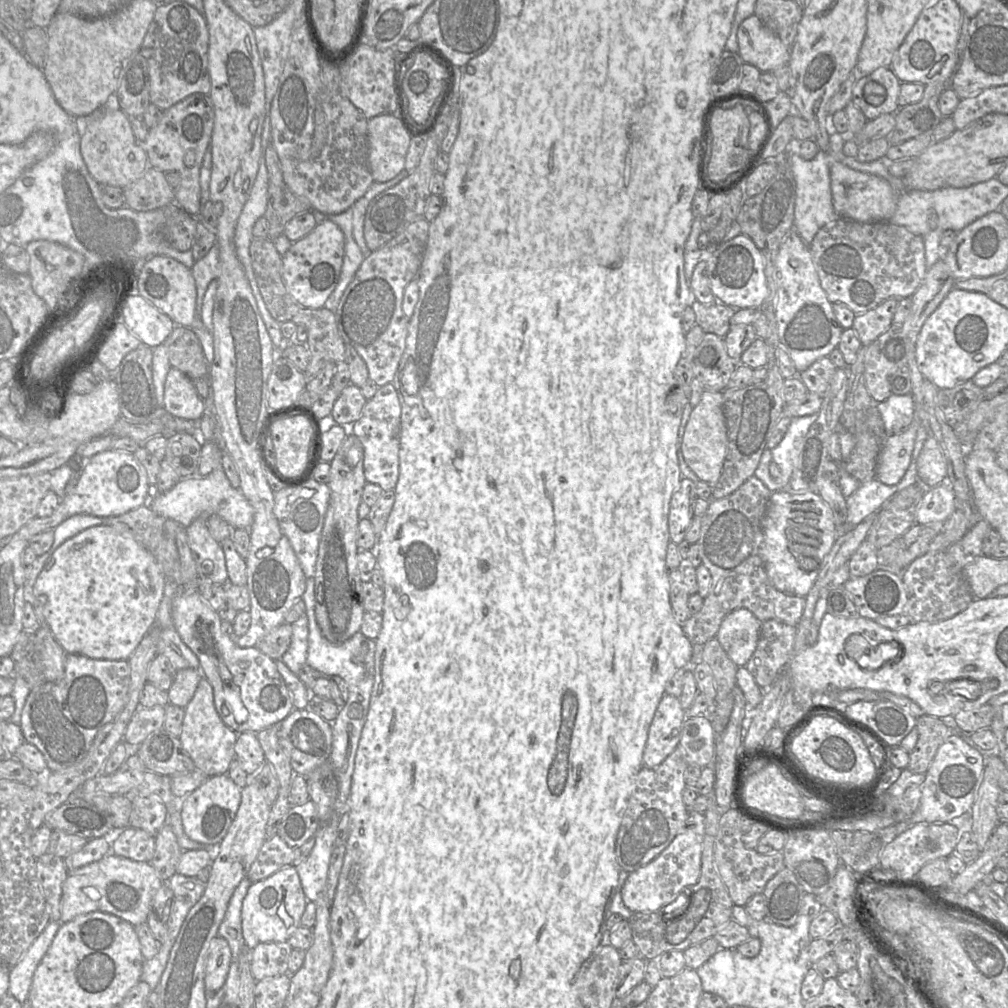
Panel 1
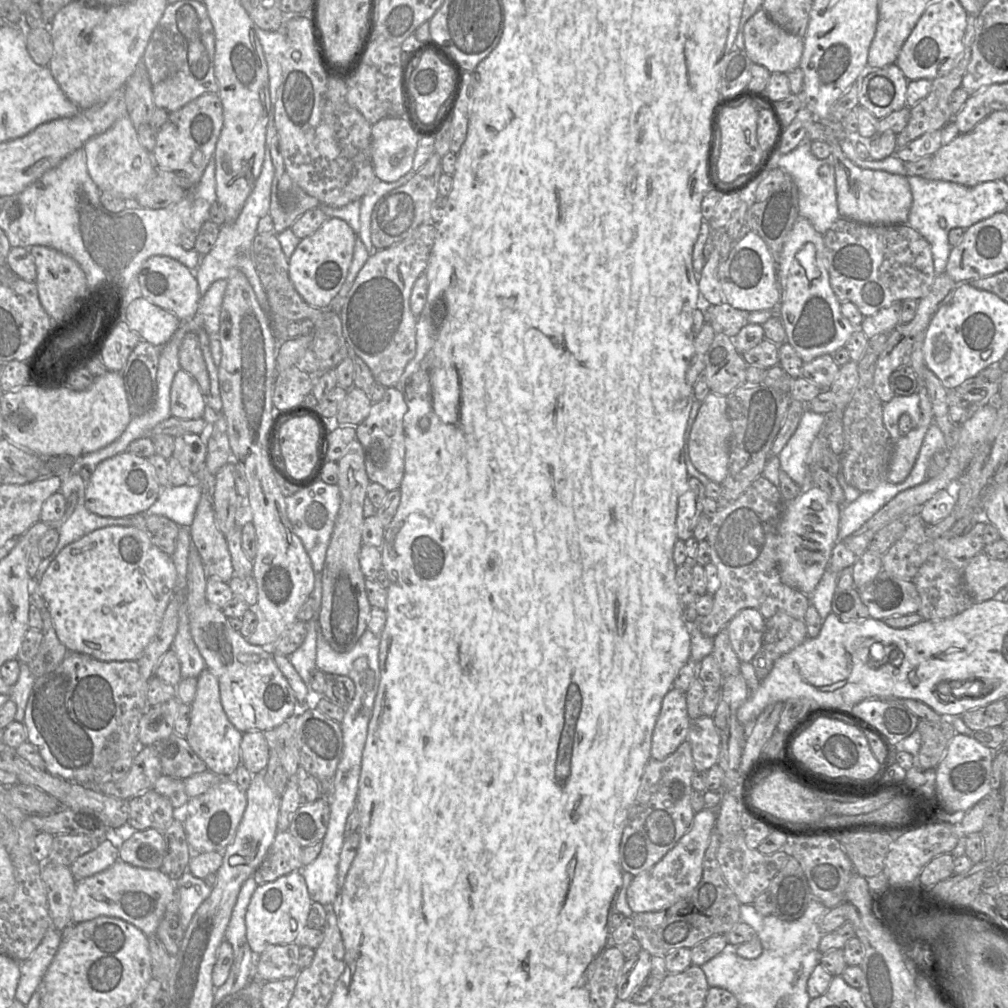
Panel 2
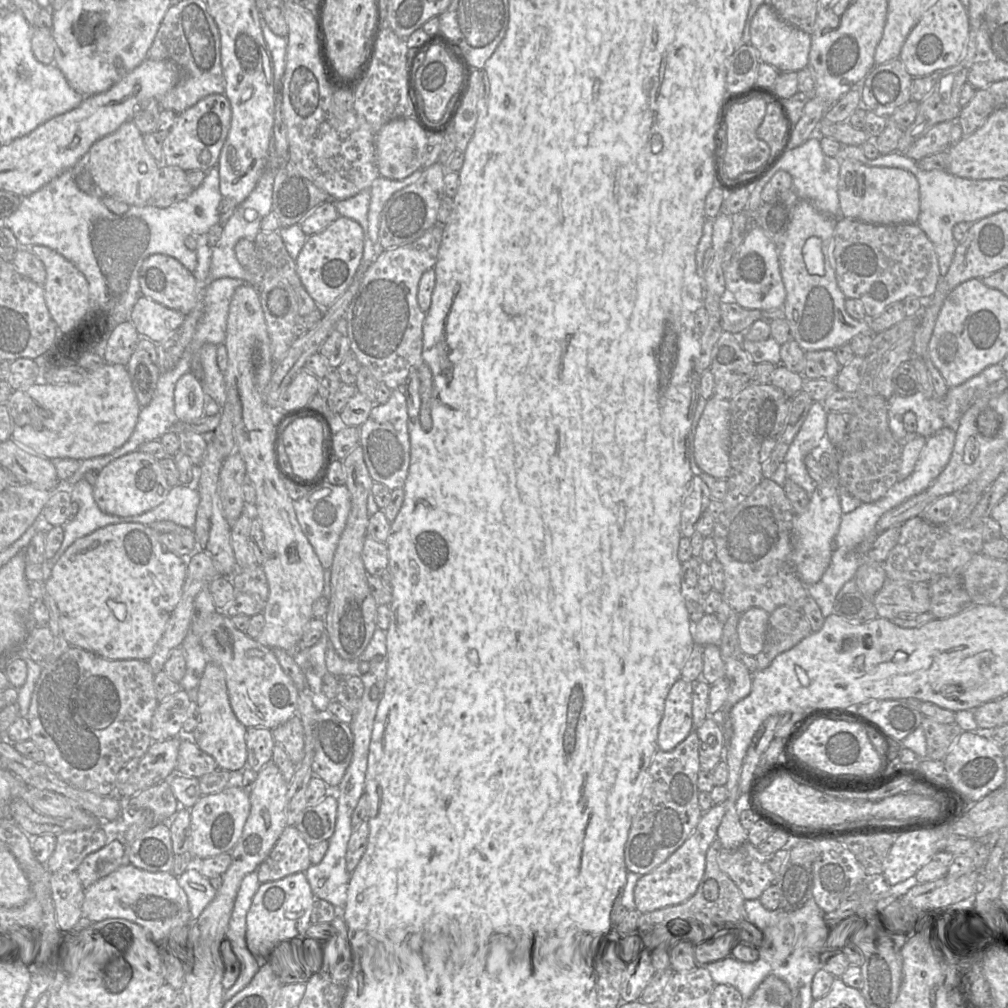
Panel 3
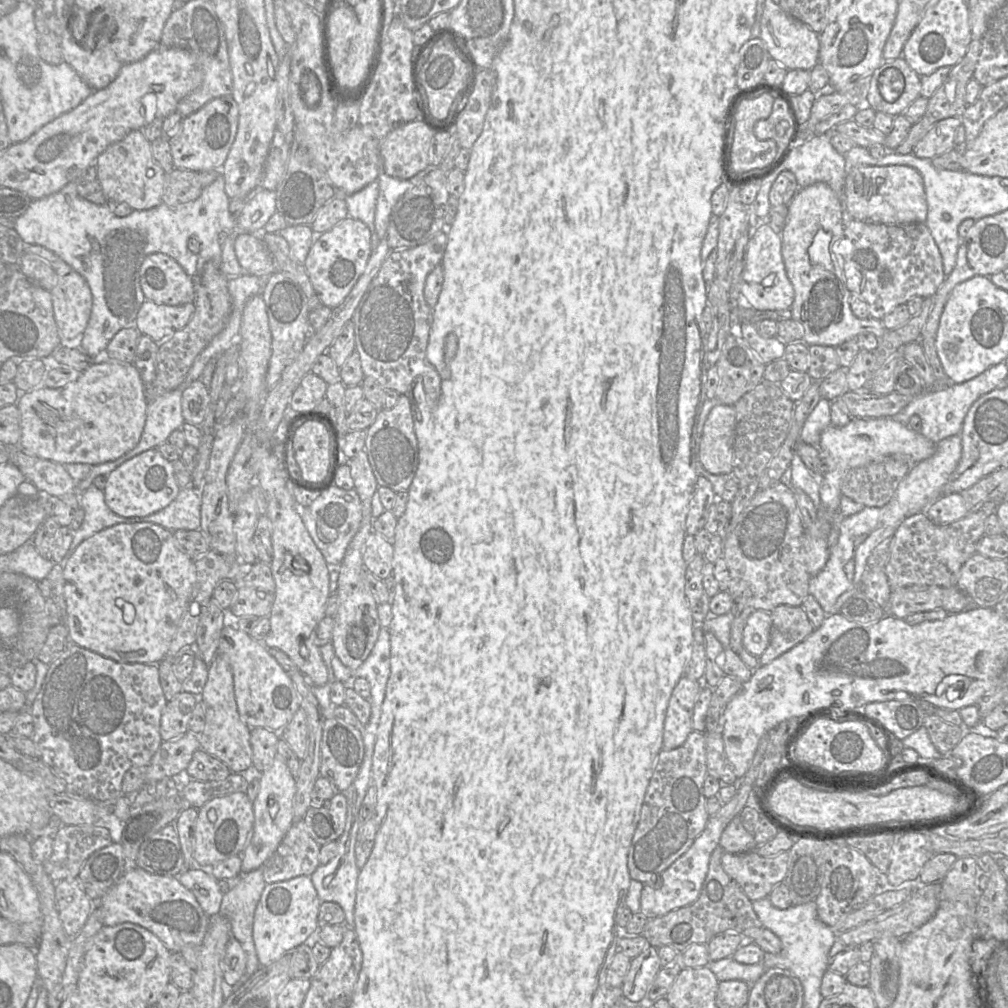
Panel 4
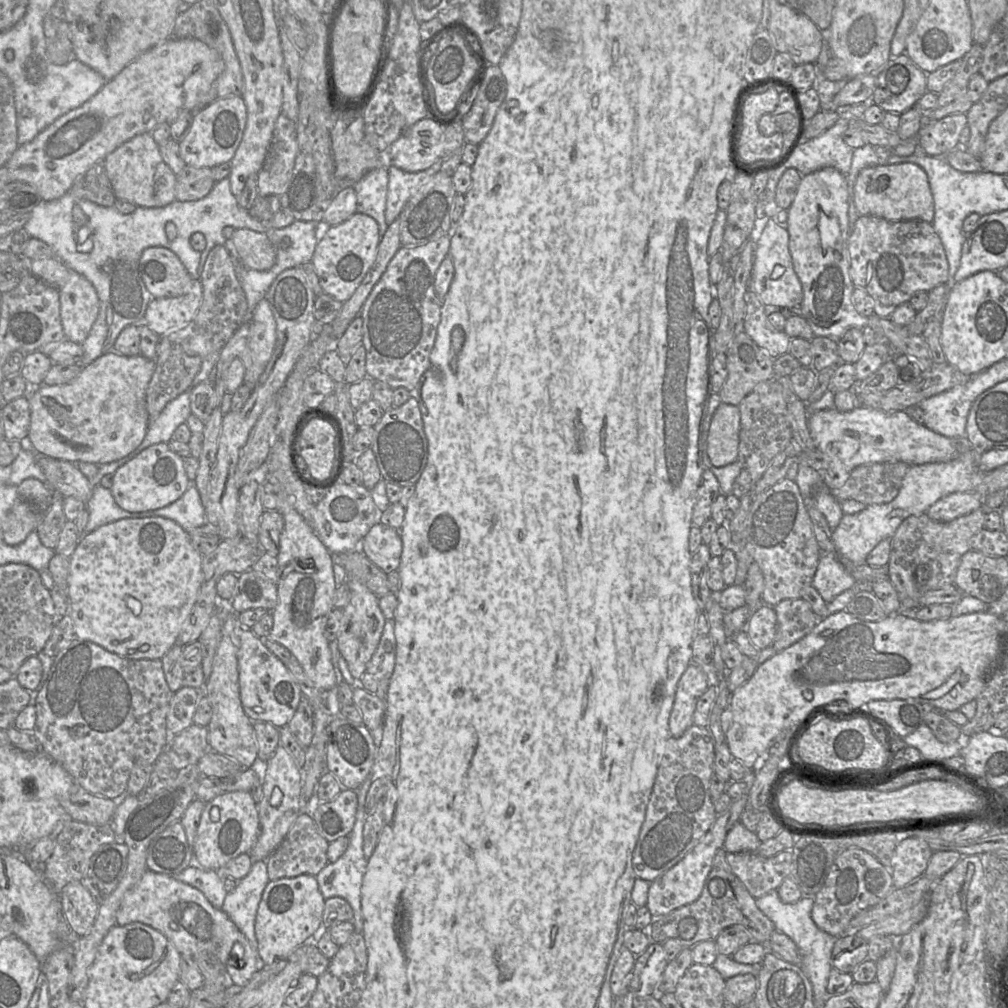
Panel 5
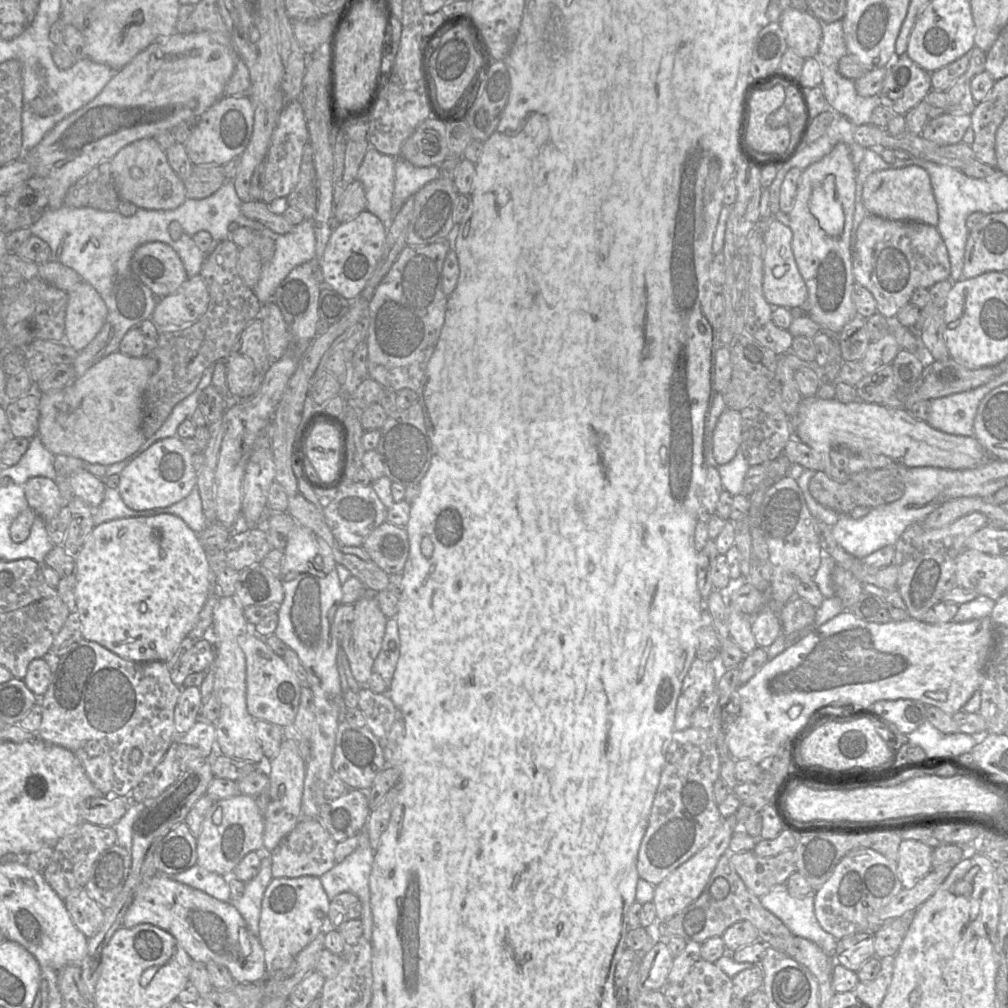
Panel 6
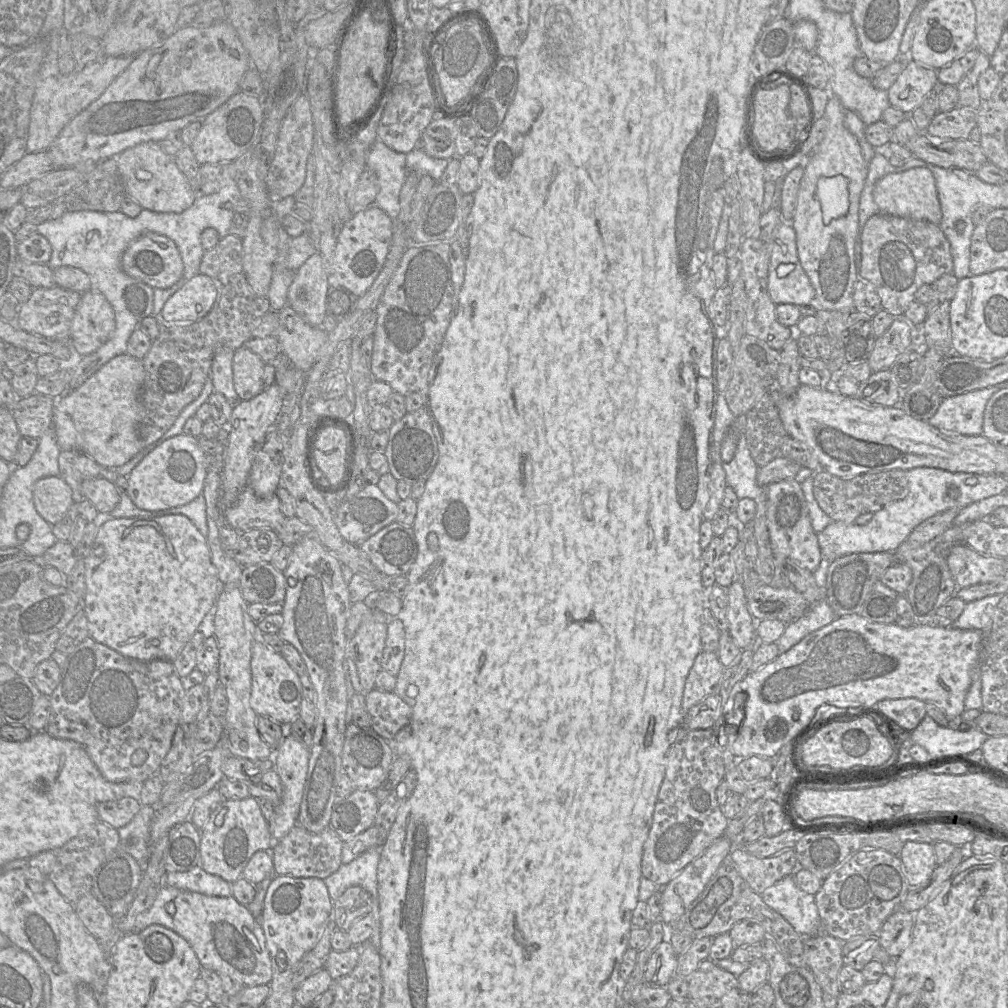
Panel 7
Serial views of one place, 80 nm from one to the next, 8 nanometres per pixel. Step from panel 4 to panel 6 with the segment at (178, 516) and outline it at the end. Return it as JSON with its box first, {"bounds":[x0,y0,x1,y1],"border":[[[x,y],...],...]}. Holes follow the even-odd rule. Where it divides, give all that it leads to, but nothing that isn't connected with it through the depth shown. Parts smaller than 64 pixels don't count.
{"bounds":[145,486,206,533],"border":[[[196,486],[184,499],[171,506],[145,511],[150,511],[152,516],[159,514],[176,515],[195,533],[201,532],[206,528],[206,519],[203,513],[202,501]]]}

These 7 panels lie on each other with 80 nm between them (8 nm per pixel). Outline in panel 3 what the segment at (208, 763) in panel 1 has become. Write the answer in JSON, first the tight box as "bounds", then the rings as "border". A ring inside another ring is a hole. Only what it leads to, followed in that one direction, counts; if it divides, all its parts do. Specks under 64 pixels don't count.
{"bounds":[185,662,247,771],"border":[[[208,662],[199,686],[195,691],[194,701],[199,708],[200,721],[193,733],[185,736],[191,736],[191,739],[202,751],[212,756],[217,763],[218,769],[226,771],[242,771],[247,767],[247,728],[237,719],[231,708],[226,684],[226,674],[220,665],[214,662]]]}

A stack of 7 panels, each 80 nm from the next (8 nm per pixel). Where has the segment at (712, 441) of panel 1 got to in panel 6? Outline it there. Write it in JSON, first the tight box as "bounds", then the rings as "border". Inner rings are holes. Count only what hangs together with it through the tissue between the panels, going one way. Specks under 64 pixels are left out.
{"bounds":[713,408,742,465],"border":[[[726,408],[719,416],[713,430],[713,457],[720,465],[730,462],[740,449],[742,440],[742,415],[740,411]]]}

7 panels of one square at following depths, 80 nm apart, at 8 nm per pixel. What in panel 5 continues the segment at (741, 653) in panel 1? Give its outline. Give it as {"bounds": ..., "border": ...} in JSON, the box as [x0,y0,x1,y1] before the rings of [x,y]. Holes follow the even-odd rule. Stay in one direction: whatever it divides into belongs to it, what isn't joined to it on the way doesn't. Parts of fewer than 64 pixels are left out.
{"bounds":[747,605,777,650],"border":[[[763,605],[749,619],[747,635],[758,650],[772,645],[777,630],[777,617],[774,607]]]}

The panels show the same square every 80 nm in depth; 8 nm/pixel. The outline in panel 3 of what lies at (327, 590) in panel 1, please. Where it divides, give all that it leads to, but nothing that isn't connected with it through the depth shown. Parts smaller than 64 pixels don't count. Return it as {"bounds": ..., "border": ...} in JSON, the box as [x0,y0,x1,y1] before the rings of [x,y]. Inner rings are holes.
{"bounds":[324,445,378,660],"border":[[[361,445],[343,459],[342,464],[346,473],[345,486],[351,495],[351,509],[330,568],[331,595],[324,622],[330,643],[337,654],[345,660],[354,660],[364,652],[377,629],[378,604],[370,593],[362,559],[369,522],[367,500],[374,481],[364,461]]]}

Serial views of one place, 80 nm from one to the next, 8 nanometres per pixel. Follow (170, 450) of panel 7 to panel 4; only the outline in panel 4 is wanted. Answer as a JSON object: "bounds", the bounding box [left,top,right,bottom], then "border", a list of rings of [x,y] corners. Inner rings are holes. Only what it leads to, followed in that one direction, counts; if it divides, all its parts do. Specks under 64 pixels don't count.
{"bounds":[103,448,178,517],"border":[[[156,448],[146,450],[125,461],[107,476],[103,489],[106,505],[122,517],[147,516],[168,506],[178,495],[172,463]]]}

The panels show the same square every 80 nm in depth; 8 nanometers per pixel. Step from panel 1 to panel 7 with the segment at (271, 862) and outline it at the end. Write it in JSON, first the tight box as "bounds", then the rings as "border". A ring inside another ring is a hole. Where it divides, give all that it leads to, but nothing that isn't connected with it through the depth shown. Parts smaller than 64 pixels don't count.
{"bounds":[271,824,344,880],"border":[[[299,824],[293,826],[280,840],[274,842],[271,854],[276,875],[293,877],[317,877],[322,880],[336,872],[342,865],[341,855],[344,841],[331,828],[313,833]]]}

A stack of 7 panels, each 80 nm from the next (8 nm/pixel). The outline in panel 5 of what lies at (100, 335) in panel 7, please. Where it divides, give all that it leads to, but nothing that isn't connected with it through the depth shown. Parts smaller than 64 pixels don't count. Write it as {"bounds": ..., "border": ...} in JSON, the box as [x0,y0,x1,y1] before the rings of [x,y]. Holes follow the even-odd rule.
{"bounds":[59,271,99,344],"border":[[[71,271],[67,283],[59,289],[60,318],[65,339],[82,344],[98,316],[99,298],[93,285]]]}

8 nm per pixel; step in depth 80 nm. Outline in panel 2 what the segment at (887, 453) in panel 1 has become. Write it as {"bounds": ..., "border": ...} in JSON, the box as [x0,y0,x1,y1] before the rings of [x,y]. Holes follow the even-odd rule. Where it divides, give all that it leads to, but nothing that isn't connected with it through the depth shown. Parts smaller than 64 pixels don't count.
{"bounds":[887,377,933,483],"border":[[[918,377],[916,393],[920,397],[920,422],[916,428],[902,435],[894,443],[887,476],[887,481],[890,483],[900,483],[908,477],[918,457],[925,434],[933,423],[932,404],[923,377]]]}

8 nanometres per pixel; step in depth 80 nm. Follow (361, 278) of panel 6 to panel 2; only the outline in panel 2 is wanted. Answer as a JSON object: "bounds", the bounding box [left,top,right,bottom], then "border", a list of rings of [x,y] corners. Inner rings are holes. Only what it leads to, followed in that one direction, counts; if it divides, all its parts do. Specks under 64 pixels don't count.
{"bounds":[288,218,357,307],"border":[[[329,218],[312,235],[300,239],[288,259],[289,277],[300,296],[314,307],[328,307],[344,284],[352,262],[357,234],[342,219]]]}

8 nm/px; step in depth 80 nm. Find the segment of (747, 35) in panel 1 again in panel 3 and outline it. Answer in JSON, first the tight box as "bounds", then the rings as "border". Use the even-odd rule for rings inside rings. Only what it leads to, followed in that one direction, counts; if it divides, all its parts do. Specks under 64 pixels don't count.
{"bounds":[750,2,811,72],"border":[[[764,2],[753,16],[750,43],[759,51],[762,62],[772,65],[780,72],[797,72],[808,67],[811,35],[780,18],[770,2]]]}

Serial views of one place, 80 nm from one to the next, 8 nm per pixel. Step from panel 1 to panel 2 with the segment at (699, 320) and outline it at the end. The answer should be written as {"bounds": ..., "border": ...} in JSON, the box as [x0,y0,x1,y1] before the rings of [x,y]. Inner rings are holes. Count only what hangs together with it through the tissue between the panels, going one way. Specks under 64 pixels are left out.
{"bounds":[698,293,748,337],"border":[[[701,293],[698,309],[702,310],[705,322],[710,324],[718,334],[733,337],[748,324],[748,311],[737,309],[723,302],[713,305],[708,301],[703,301]]]}

